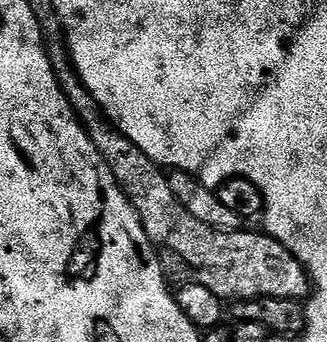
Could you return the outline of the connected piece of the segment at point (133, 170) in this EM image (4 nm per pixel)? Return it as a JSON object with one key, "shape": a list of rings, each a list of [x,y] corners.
{"shape":[[[49,40],[46,48],[52,69],[60,84],[60,91],[68,96],[72,110],[80,118],[92,146],[104,155],[104,162],[110,167],[120,189],[140,217],[142,227],[160,256],[160,263],[169,278],[177,277],[180,283],[206,287],[215,297],[225,303],[252,301],[255,297],[277,297],[278,299],[304,299],[309,296],[310,282],[308,273],[267,232],[244,233],[233,231],[223,233],[206,223],[198,223],[190,211],[186,211],[174,199],[167,176],[156,166],[130,139],[118,132],[103,116],[96,100],[86,91],[72,67],[63,40]]]}

